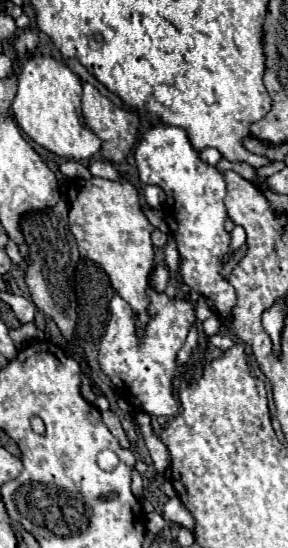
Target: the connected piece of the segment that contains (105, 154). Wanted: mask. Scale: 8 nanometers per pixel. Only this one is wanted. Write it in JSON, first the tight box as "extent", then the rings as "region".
{"extent":[82,84,138,162],"region":[[[84,84],[82,114],[88,128],[102,140],[102,158],[122,162],[138,138],[136,114],[118,108],[92,84]]]}

